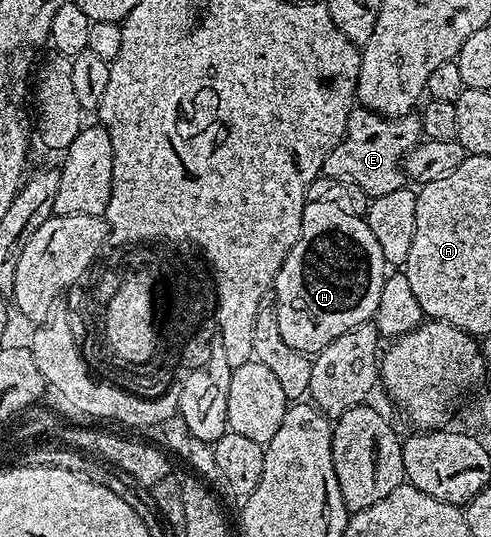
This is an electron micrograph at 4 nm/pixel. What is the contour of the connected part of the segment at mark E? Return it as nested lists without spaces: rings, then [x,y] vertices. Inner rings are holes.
[[[364,115],[365,117],[357,117],[354,116],[352,118],[351,124],[347,130],[347,146],[349,145],[349,150],[345,153],[345,173],[350,182],[354,185],[358,185],[361,190],[369,196],[370,199],[377,199],[377,197],[381,197],[380,199],[389,199],[392,198],[394,195],[400,194],[402,192],[401,184],[406,184],[407,178],[403,172],[403,154],[401,155],[401,141],[399,138],[393,134],[393,129],[388,120],[382,119],[376,115]]]

